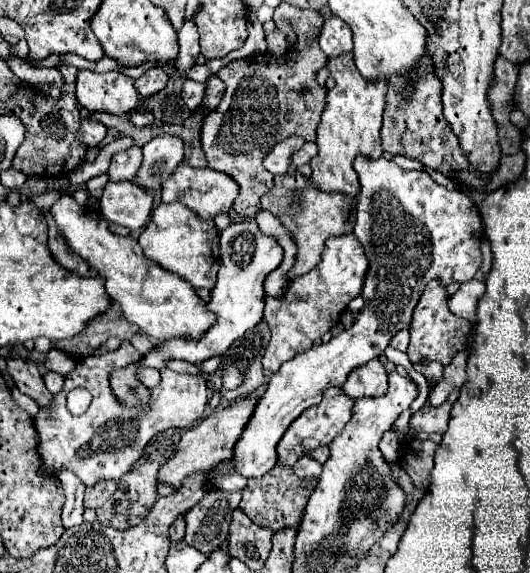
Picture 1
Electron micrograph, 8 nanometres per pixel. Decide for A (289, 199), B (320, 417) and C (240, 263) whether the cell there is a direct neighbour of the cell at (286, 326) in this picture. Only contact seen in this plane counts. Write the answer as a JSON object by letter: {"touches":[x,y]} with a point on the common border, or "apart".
{"A":{"touches":[321,254]},"B":"apart","C":{"touches":[264,306]}}

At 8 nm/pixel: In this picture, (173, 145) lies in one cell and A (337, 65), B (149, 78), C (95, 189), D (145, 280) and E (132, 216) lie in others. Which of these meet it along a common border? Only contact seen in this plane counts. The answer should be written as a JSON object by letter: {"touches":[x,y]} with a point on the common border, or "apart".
{"A":"apart","B":"apart","C":"apart","D":"apart","E":{"touches":[141,187]}}

